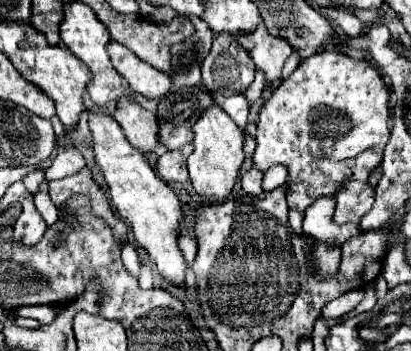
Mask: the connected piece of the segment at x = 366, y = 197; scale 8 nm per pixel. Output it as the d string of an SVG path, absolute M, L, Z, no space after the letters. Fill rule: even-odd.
M322 51L318 55L304 59L296 67L296 71L272 91L264 109L260 109L254 167L258 171L266 171L272 165L288 167L288 179L284 185L286 185L286 201L290 207L290 227L296 233L302 233L302 219L306 207L312 201L316 201L320 195L336 195L334 221L340 225L342 223L358 225L362 215L372 209L374 187L368 185L368 177L374 171L374 167L380 165L384 147L390 139L390 127L388 127L390 93L378 73L380 71L372 67L368 61L352 59L336 51Z

